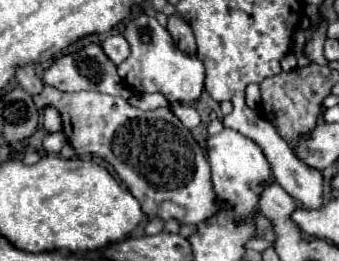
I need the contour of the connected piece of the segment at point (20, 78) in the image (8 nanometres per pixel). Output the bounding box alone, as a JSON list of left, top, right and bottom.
[16,65,44,95]

